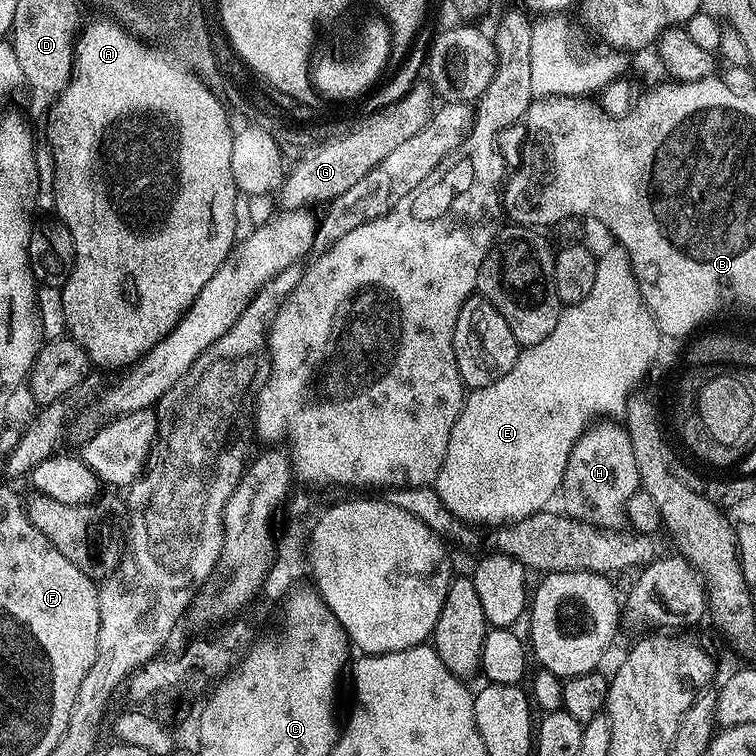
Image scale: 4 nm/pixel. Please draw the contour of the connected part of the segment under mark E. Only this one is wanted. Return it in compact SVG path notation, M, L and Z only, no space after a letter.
M611 247L606 249L604 253L602 251L599 253L596 261L596 273L594 274L594 287L590 289L590 294L586 294L586 298L582 298L580 304L567 305L561 311L554 330L550 330L550 334L546 334L546 338L542 338L542 342L521 347L514 366L510 366L510 370L506 370L506 374L502 374L502 378L498 378L498 382L492 382L490 386L485 388L469 391L465 395L462 410L450 430L450 442L446 450L446 458L442 462L440 472L436 475L434 481L436 493L442 498L446 510L453 512L465 524L473 526L481 526L480 524L488 524L487 526L513 524L515 520L530 518L534 514L545 511L551 505L548 503L555 496L557 499L560 484L564 480L566 464L580 436L584 435L589 427L588 420L594 419L595 416L608 418L611 412L617 412L621 409L621 405L624 404L625 392L628 391L628 388L631 388L633 381L637 380L637 376L644 372L645 364L648 364L648 361L652 359L653 352L656 351L656 330L652 326L652 321L645 315L644 308L641 308L636 286L632 283L630 271L632 263L624 248Z

